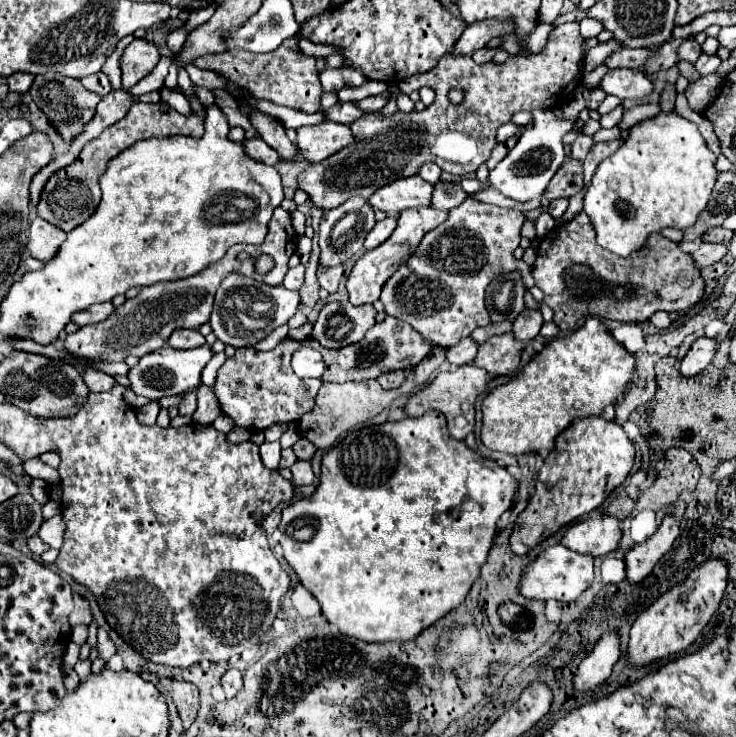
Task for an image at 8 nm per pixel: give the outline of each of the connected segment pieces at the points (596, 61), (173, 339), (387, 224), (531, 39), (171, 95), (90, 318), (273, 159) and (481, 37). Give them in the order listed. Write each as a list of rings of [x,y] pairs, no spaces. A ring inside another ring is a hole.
[[[610,40],[610,42],[604,42],[604,44],[598,44],[598,46],[590,48],[590,50],[586,52],[586,56],[584,56],[584,72],[590,72],[590,70],[594,70],[596,66],[604,64],[604,60],[606,60],[612,52],[616,52],[616,48],[618,48],[618,50],[622,48],[616,40]]]
[[[174,330],[168,340],[170,348],[182,348],[182,350],[196,348],[202,344],[204,344],[204,336],[198,330]]]
[[[386,216],[384,220],[376,222],[376,226],[368,232],[368,236],[364,240],[364,248],[366,250],[374,250],[376,246],[380,246],[384,240],[390,238],[394,228],[396,228],[396,218],[394,216]]]
[[[538,22],[534,26],[534,30],[524,38],[522,42],[522,48],[526,48],[528,54],[536,54],[538,50],[544,48],[546,44],[546,38],[548,38],[548,32],[554,28],[554,24],[546,24],[546,22]]]
[[[163,87],[160,91],[160,96],[162,102],[166,102],[180,114],[189,116],[192,113],[190,104],[183,94]]]
[[[102,302],[102,304],[94,304],[94,308],[86,308],[82,312],[74,314],[74,324],[78,326],[86,326],[86,324],[96,324],[106,320],[110,314],[114,312],[114,306],[110,302]]]
[[[254,138],[254,140],[246,140],[244,142],[244,150],[250,158],[262,162],[262,164],[270,164],[276,166],[282,158],[278,156],[278,152],[274,152],[274,148],[270,148],[262,138]]]
[[[478,20],[478,24],[470,24],[464,30],[454,46],[454,52],[472,56],[476,50],[484,48],[490,38],[502,36],[502,32],[510,32],[510,24],[498,24],[498,20]]]

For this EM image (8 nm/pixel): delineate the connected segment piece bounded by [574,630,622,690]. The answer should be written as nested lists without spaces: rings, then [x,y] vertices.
[[[616,630],[602,634],[590,654],[580,662],[578,672],[574,676],[574,690],[594,690],[600,682],[604,682],[618,658],[620,652],[620,636]]]

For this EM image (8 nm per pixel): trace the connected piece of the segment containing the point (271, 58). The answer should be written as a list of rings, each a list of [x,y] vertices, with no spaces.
[[[290,38],[290,42],[284,42],[274,52],[268,54],[234,50],[234,52],[222,52],[218,56],[202,56],[194,64],[202,70],[214,70],[228,82],[248,90],[256,98],[264,98],[280,106],[290,106],[314,114],[320,108],[320,94],[322,94],[322,86],[316,72],[316,60],[300,54],[296,46],[298,46],[296,38]]]

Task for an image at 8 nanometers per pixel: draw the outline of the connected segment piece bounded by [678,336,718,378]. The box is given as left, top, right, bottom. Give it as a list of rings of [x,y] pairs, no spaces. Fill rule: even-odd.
[[[702,336],[702,338],[696,338],[694,342],[692,342],[692,346],[690,346],[690,350],[688,350],[688,354],[682,358],[682,362],[680,362],[680,374],[686,378],[686,376],[696,376],[696,374],[700,374],[710,362],[712,362],[712,358],[714,358],[714,354],[716,354],[716,340],[712,340],[712,338],[706,338],[706,336]]]

